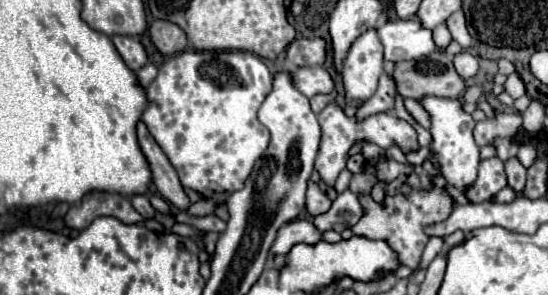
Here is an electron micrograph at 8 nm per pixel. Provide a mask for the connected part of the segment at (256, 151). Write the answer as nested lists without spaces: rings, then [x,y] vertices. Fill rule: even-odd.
[[[185,50],[171,56],[161,68],[157,78],[147,88],[147,98],[155,104],[163,124],[173,130],[179,150],[167,150],[183,186],[199,192],[207,200],[223,202],[229,194],[243,186],[255,160],[263,154],[269,142],[267,128],[257,120],[257,110],[271,90],[271,72],[265,62],[249,52],[199,52]]]

